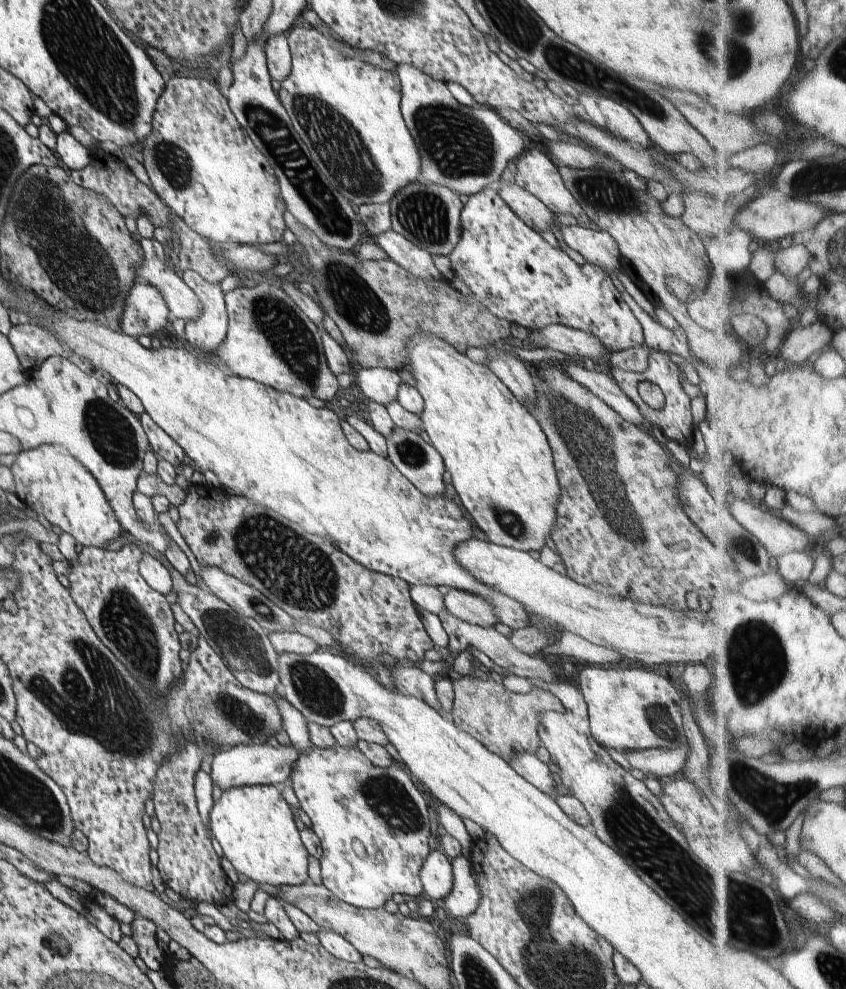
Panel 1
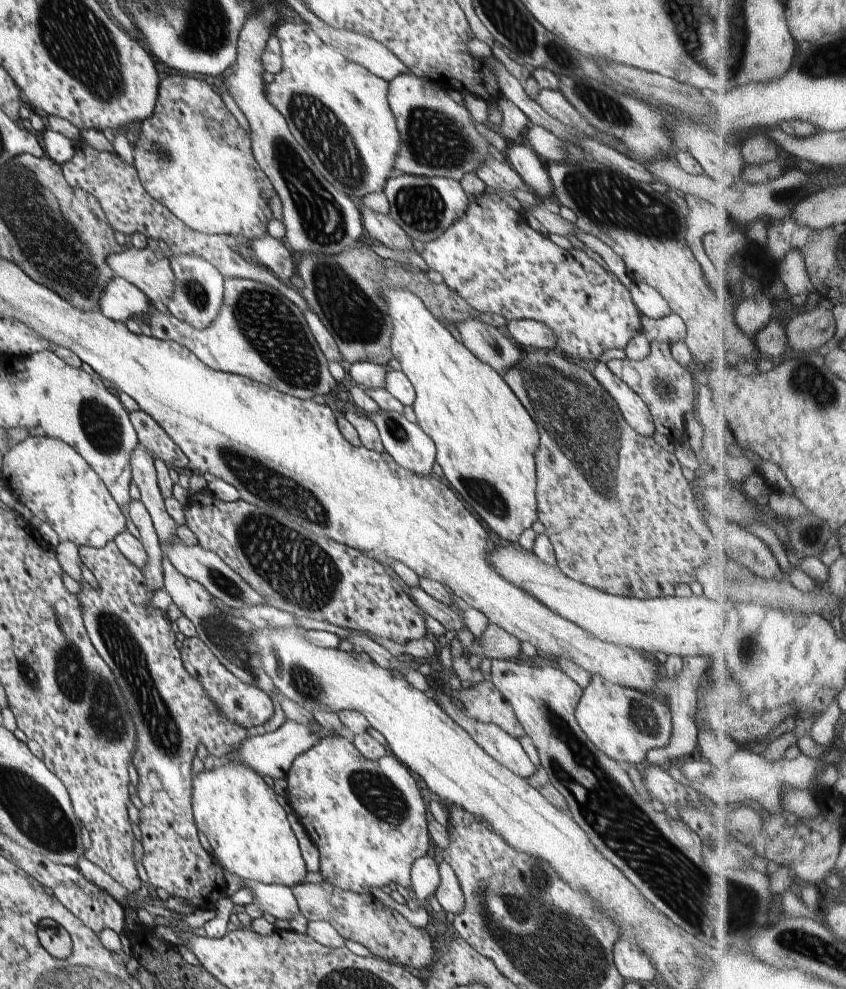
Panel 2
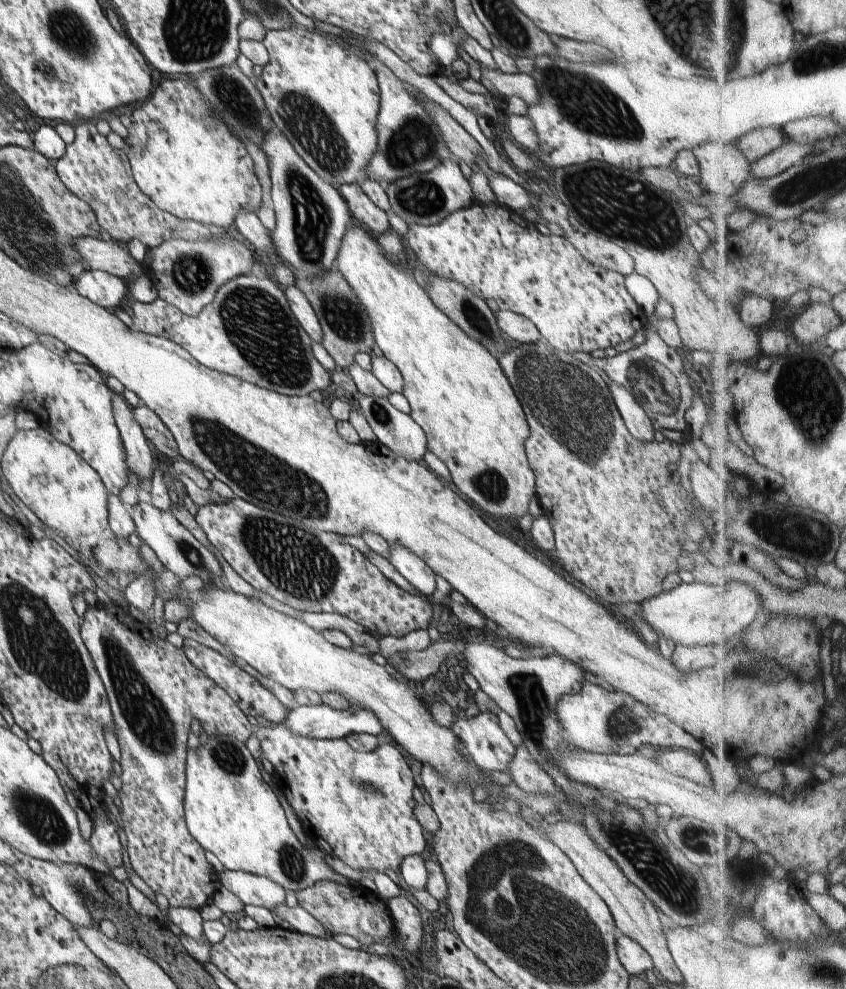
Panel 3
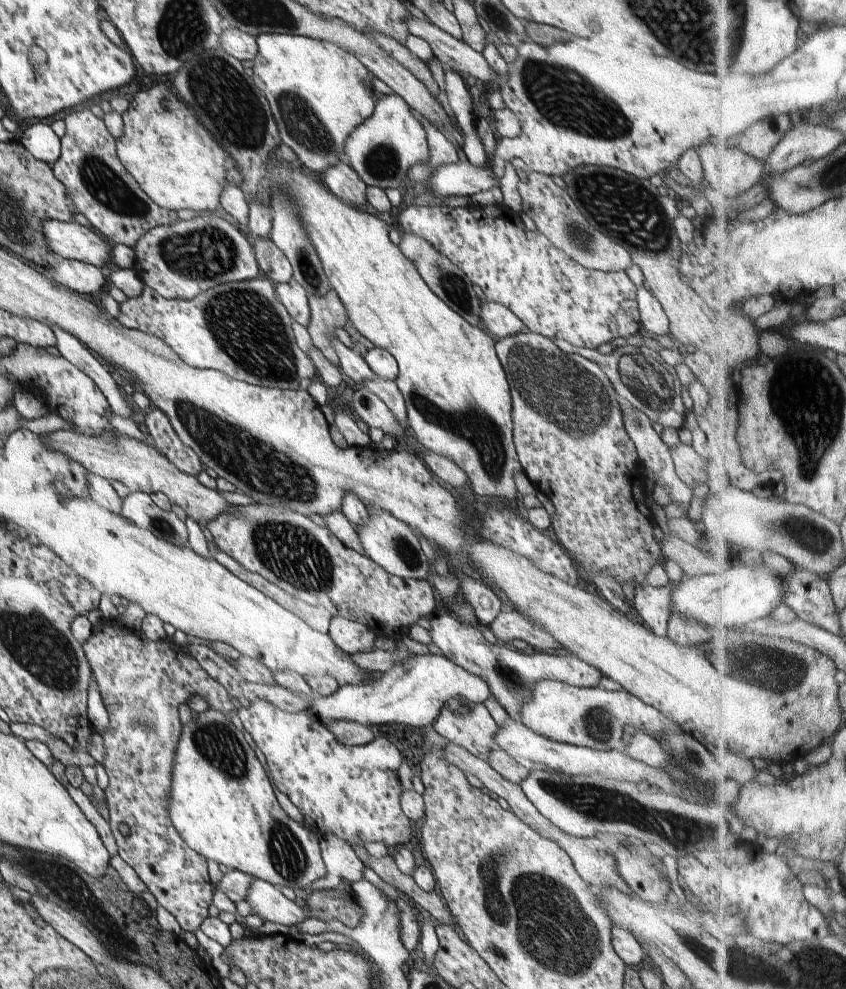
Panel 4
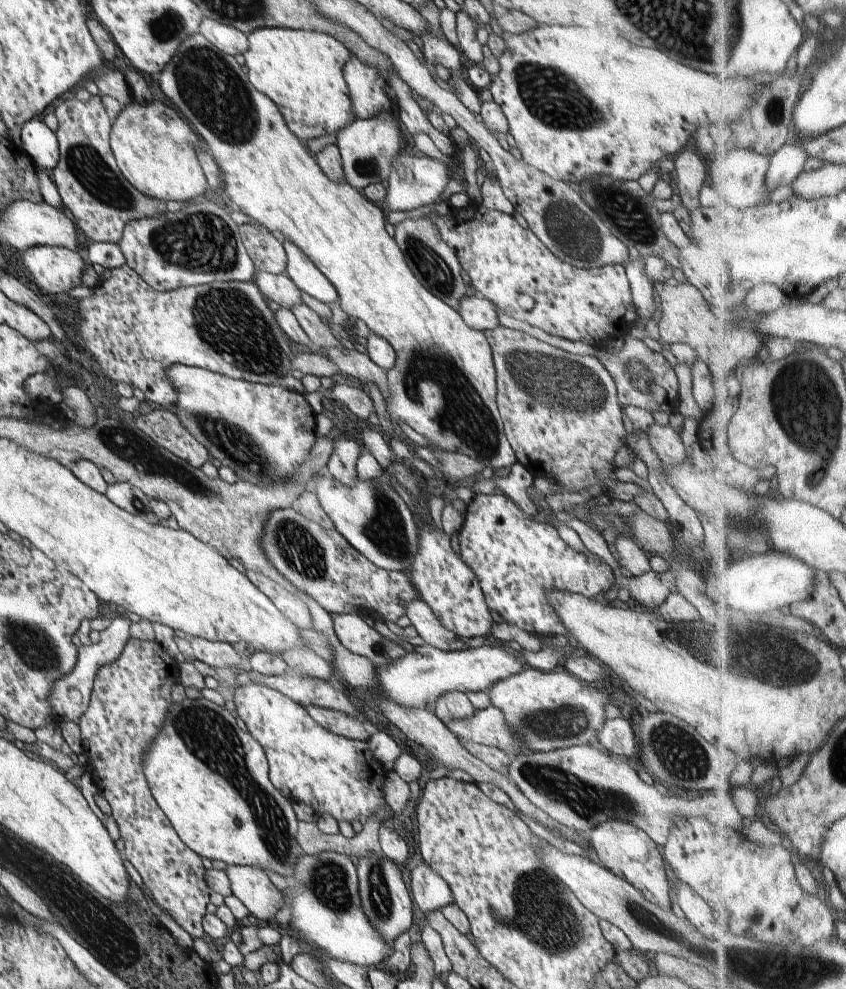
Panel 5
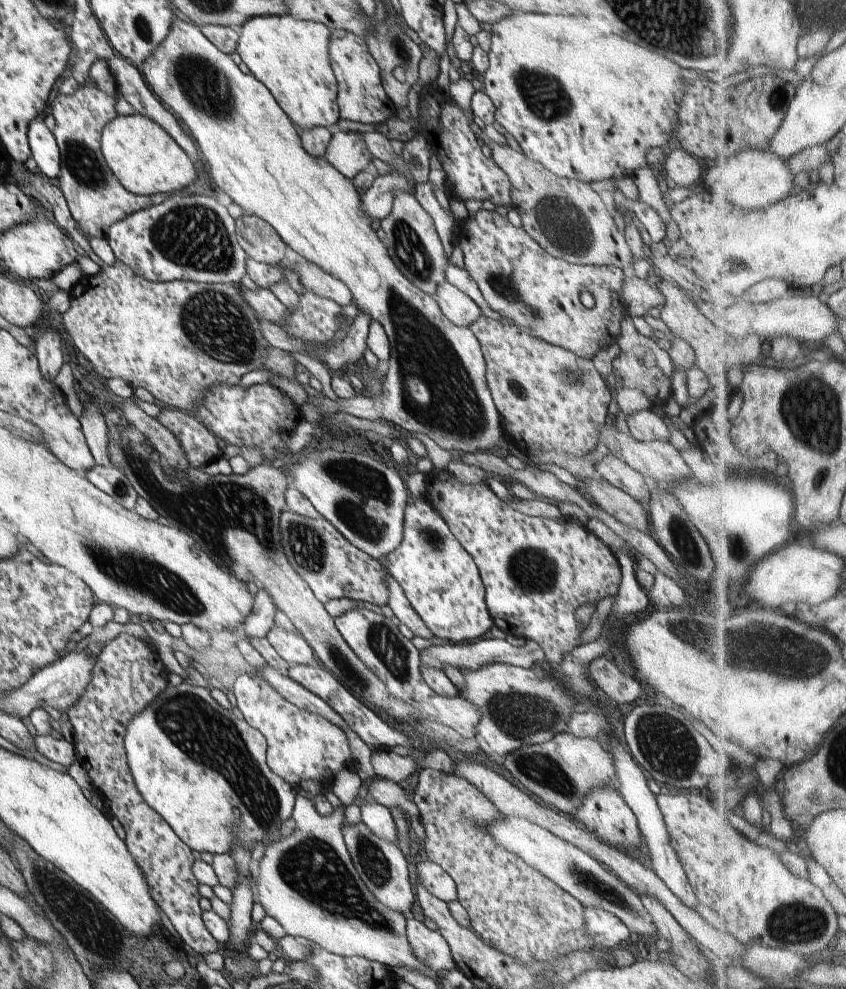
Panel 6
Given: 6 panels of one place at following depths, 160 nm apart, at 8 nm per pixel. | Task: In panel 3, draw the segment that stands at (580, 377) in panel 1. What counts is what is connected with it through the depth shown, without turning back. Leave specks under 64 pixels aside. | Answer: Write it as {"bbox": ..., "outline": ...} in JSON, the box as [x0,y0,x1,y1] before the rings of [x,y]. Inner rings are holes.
{"bbox":[606,378,654,442],"outline":[[[606,378],[614,403],[625,422],[630,434],[642,442],[654,441],[654,425],[649,414],[642,410],[641,403],[626,390],[625,386],[620,386],[617,382]]]}

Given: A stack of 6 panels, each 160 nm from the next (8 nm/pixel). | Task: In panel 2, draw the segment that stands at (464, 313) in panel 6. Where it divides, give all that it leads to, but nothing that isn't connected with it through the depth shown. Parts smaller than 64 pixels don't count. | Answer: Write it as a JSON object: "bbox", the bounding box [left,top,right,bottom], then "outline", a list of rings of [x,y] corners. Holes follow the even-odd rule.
{"bbox":[505,320,557,350],"outline":[[[533,320],[510,321],[505,331],[512,341],[523,350],[554,350],[557,346],[555,332],[543,322]]]}

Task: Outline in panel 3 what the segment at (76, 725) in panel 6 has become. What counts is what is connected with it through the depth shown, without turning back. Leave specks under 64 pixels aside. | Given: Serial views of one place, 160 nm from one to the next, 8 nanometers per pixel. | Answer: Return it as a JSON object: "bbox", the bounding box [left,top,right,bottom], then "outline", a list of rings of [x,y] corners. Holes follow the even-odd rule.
{"bbox":[80,602,254,910],"outline":[[[97,602],[95,606],[88,606],[80,632],[104,683],[115,718],[122,767],[122,789],[119,791],[122,811],[118,811],[128,839],[128,858],[132,868],[155,894],[166,896],[170,907],[200,910],[205,904],[212,902],[214,893],[223,884],[218,872],[204,856],[203,846],[191,836],[185,821],[186,740],[190,724],[194,718],[209,736],[228,735],[244,744],[253,735],[254,728],[234,699],[198,670],[182,649],[177,649],[166,639],[153,636],[147,624],[125,612],[117,602]]]}

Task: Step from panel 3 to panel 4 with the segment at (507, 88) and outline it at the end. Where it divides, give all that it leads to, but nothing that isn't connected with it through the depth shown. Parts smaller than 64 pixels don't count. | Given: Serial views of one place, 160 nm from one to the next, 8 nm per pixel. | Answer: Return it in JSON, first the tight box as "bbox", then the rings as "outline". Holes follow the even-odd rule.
{"bbox":[406,15,500,83],"outline":[[[412,15],[406,20],[406,24],[410,34],[422,38],[429,44],[434,56],[443,66],[454,68],[462,76],[473,76],[482,83],[500,82],[500,78],[488,66],[482,53],[475,52],[462,40],[456,40],[438,26]]]}

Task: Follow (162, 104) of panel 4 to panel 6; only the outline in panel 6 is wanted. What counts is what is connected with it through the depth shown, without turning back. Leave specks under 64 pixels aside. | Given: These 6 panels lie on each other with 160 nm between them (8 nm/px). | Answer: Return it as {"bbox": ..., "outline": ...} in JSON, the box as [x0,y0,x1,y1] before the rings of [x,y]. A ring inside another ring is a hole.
{"bbox":[101,112,197,195],"outline":[[[136,112],[118,115],[106,124],[101,134],[101,149],[111,172],[135,195],[180,192],[197,178],[194,162],[186,151],[157,122]]]}

